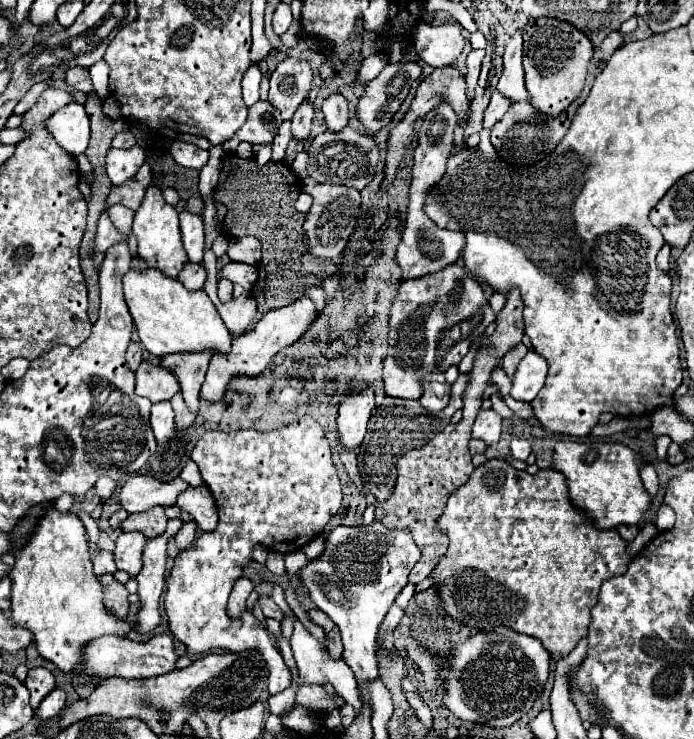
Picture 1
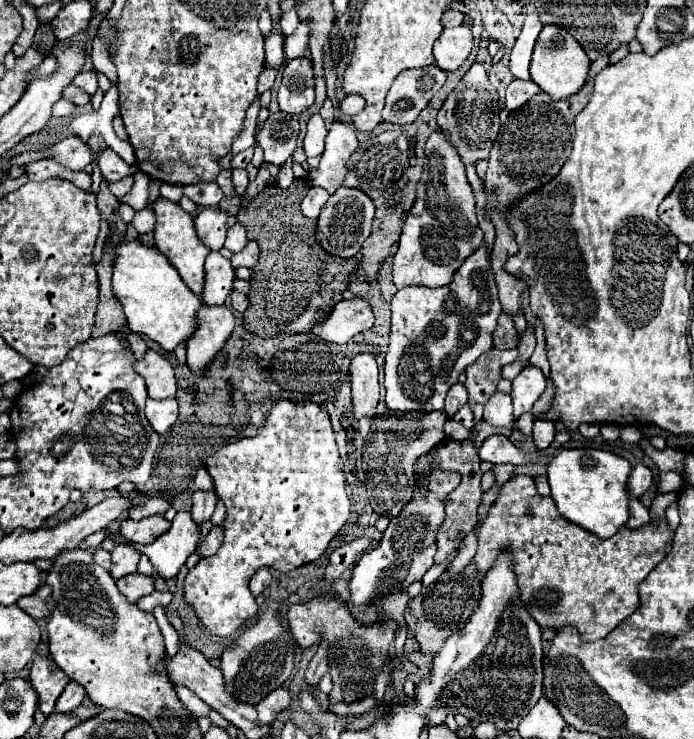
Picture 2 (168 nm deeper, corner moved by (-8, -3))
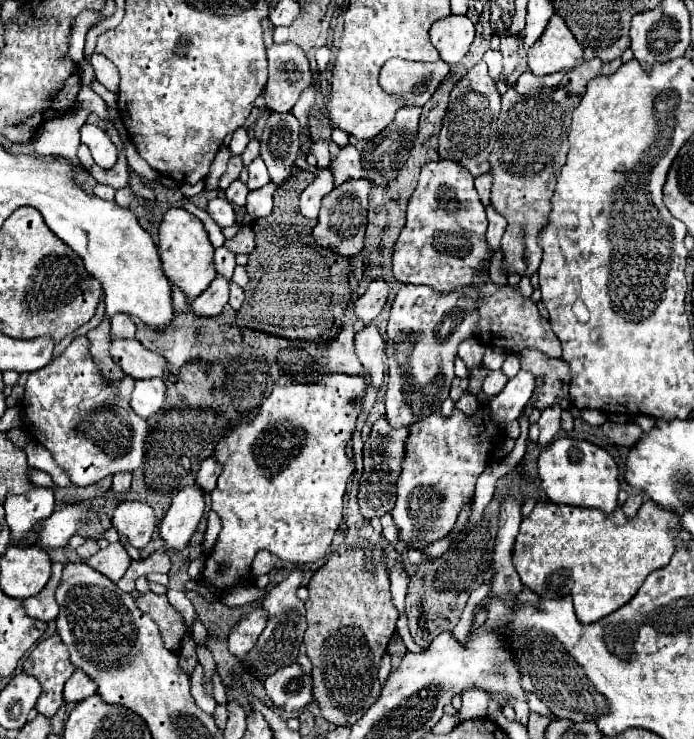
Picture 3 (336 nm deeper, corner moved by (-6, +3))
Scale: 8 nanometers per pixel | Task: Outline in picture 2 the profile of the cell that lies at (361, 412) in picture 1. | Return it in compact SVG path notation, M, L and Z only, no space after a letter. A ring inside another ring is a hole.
M358 353L350 363L350 377L352 377L352 403L354 403L354 417L374 417L378 405L378 365L374 355Z

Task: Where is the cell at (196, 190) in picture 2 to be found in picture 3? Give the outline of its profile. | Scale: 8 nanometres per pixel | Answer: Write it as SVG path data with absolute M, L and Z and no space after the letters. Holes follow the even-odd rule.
M232 155L228 161L228 171L220 177L218 181L218 189L226 189L242 171L242 157L240 155Z

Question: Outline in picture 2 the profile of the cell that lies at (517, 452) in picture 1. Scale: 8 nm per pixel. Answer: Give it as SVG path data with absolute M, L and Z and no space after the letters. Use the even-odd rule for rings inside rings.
M536 419L534 421L534 443L538 449L550 447L556 435L556 425L550 419Z

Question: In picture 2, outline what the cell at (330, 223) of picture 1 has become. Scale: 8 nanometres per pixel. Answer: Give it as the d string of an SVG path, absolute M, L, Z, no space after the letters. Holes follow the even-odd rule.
M340 187L334 195L330 195L330 199L326 201L326 205L320 211L318 227L316 227L316 241L330 255L350 259L360 251L362 243L370 235L372 219L374 219L374 203L372 203L372 199L366 193L362 193L360 189Z

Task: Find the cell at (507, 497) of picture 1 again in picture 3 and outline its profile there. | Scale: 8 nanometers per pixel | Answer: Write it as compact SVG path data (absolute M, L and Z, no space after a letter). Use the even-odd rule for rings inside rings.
M646 499L638 515L632 519L628 519L620 509L606 517L596 509L538 501L532 513L522 517L520 533L516 539L516 569L522 583L540 599L560 599L566 595L572 597L578 621L582 625L592 625L628 603L650 571L668 565L674 553L676 527L678 523L674 511L658 507L652 499Z

